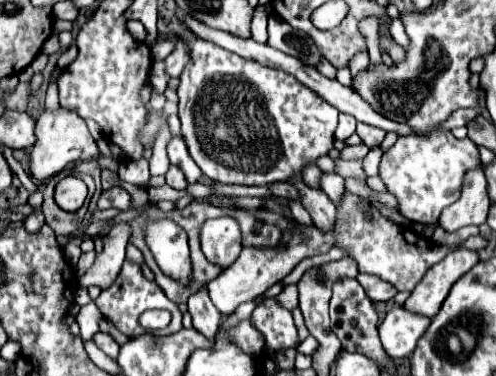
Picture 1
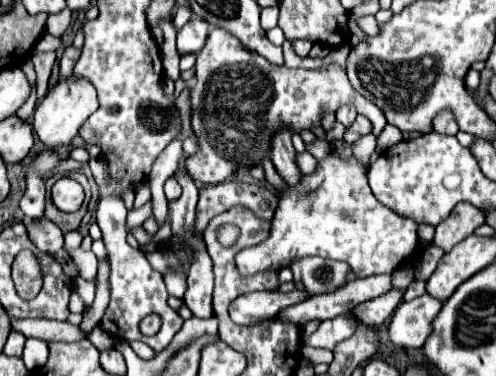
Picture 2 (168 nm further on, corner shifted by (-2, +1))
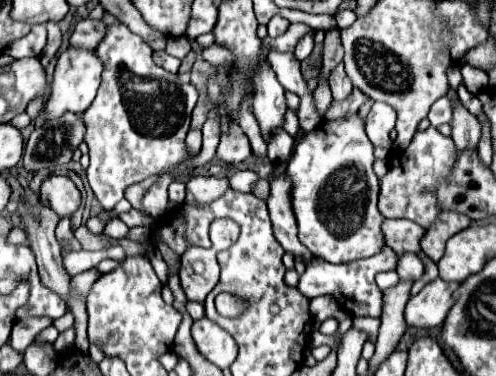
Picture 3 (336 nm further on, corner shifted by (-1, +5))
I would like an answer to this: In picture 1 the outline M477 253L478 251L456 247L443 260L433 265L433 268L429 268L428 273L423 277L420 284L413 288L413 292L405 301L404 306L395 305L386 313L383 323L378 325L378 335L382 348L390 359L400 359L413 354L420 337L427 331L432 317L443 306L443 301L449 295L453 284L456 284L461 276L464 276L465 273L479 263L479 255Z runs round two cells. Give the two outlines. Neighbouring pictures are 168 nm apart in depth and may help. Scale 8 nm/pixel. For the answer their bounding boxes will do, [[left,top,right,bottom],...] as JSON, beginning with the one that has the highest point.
[[405,247,479,318],[378,305,431,360]]

